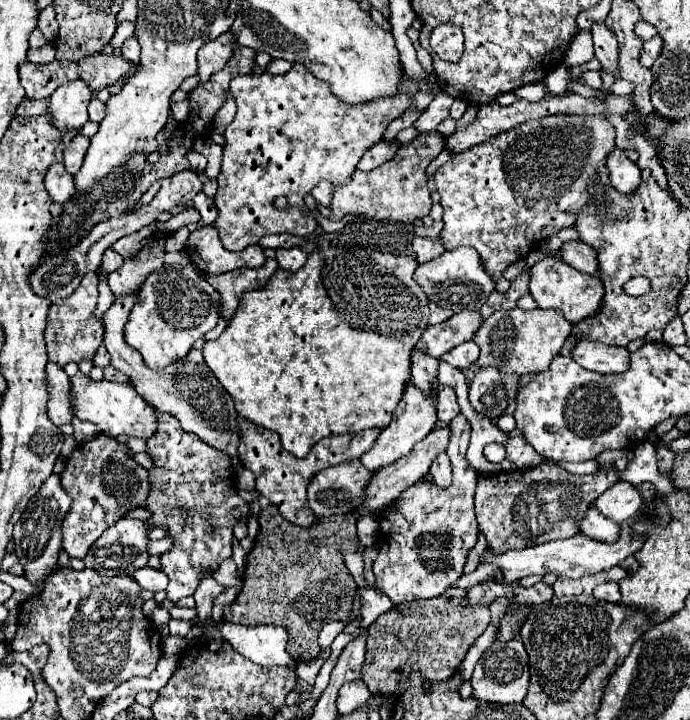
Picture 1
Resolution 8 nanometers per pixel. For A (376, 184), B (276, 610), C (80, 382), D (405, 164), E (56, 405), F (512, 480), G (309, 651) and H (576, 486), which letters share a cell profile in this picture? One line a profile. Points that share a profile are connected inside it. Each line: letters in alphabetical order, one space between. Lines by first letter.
A D
B G
C
E
F H

